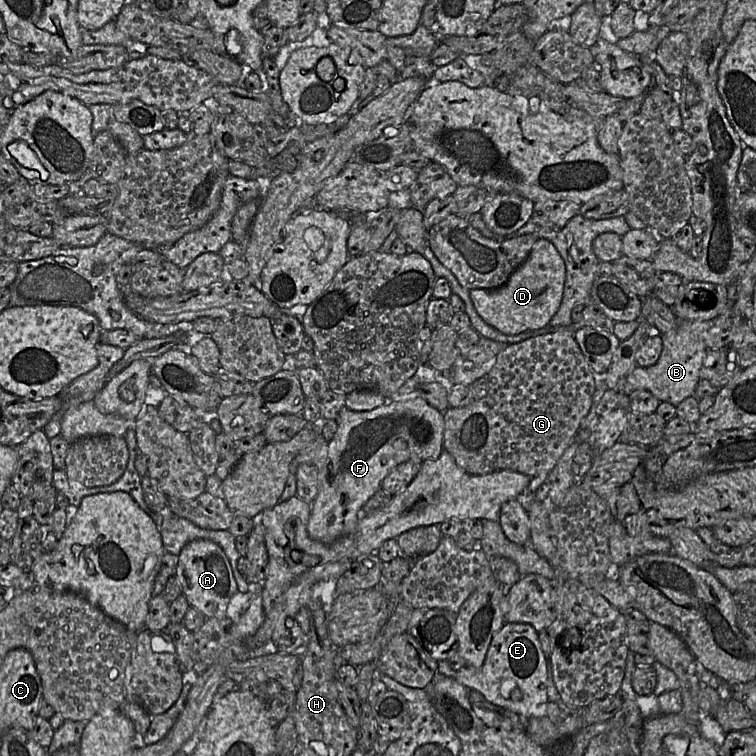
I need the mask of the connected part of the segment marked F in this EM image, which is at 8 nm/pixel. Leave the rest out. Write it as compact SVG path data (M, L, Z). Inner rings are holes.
M416 397L414 399L409 399L405 401L392 401L390 399L387 402L374 408L370 411L352 411L346 407L343 407L336 419L338 424L338 429L334 437L328 442L328 451L326 457L320 464L314 464L318 468L319 476L319 491L318 494L311 505L311 514L307 525L307 532L309 536L317 541L325 544L332 544L343 536L351 534L357 527L359 520L362 518L364 513L363 506L380 488L382 488L383 479L389 474L389 472L398 464L403 463L412 458L418 458L422 461L426 459L437 459L443 448L443 435L444 435L444 415L443 412L432 407L424 398Z

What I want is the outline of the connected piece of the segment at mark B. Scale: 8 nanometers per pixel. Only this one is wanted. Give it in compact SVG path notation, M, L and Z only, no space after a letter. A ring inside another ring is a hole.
M737 284L727 285L727 308L716 317L708 321L687 321L680 320L677 328L674 331L662 334L663 348L658 361L649 367L636 366L633 371L623 380L621 391L629 396L636 390L647 390L655 396L660 402L668 402L677 406L684 399L693 395L697 383L700 380L700 370L703 367L707 351L712 349L721 349L733 347L739 341L739 332L741 325L746 320L743 315L732 312L733 303L736 300Z

